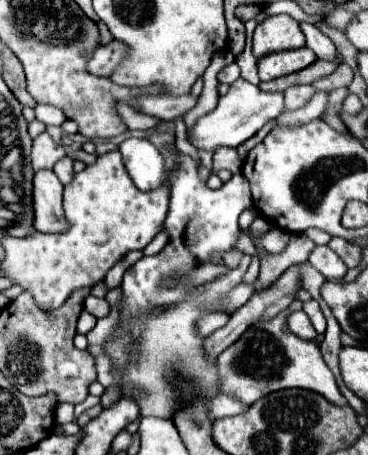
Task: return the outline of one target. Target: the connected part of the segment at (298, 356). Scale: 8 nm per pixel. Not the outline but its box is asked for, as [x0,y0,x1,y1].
[219,301,349,405]

